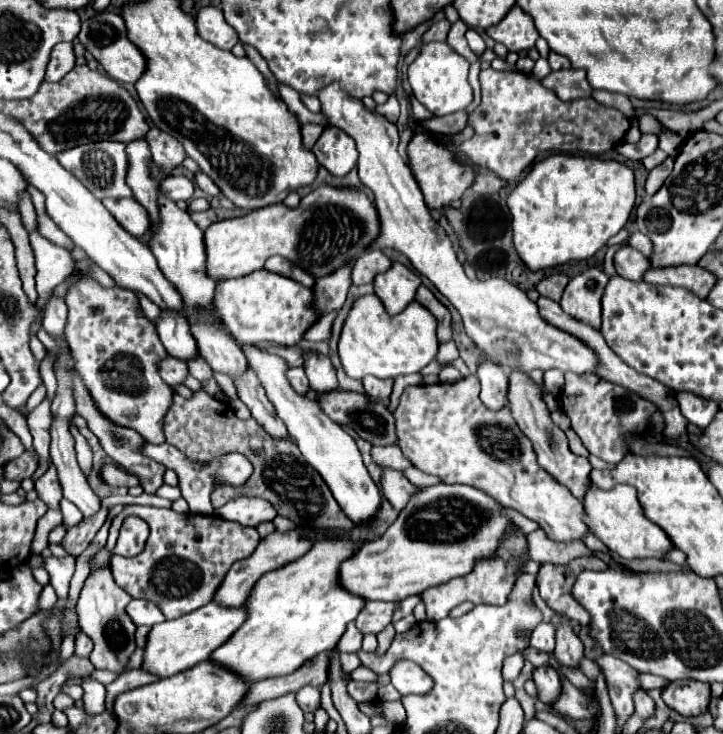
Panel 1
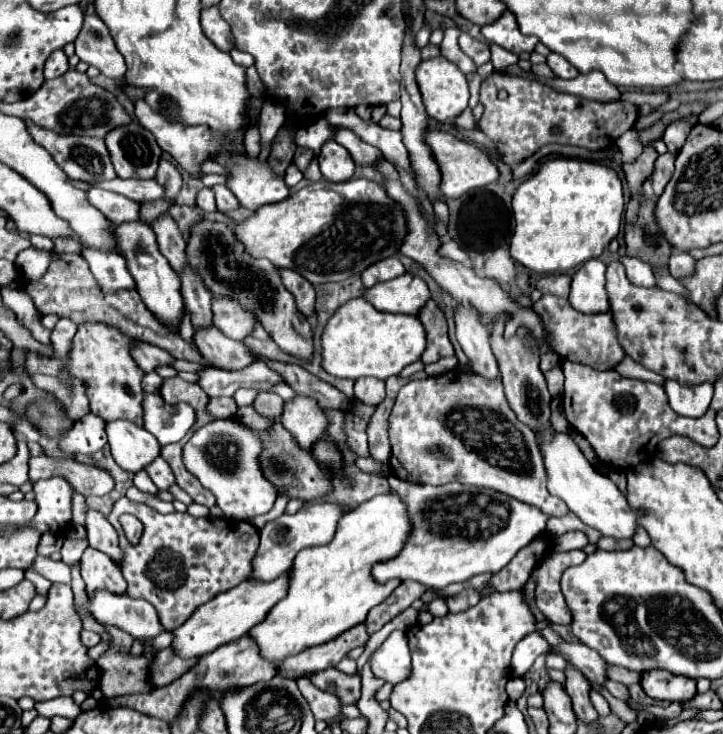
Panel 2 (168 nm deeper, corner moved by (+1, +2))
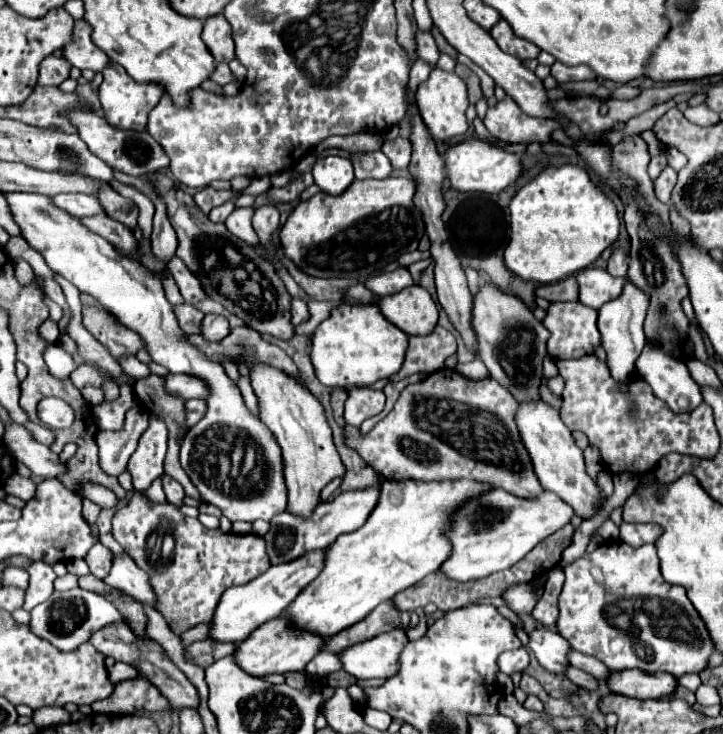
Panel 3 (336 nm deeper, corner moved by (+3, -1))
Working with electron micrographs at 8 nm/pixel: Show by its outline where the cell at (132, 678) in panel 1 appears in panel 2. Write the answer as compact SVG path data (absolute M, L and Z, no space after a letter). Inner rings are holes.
M171 647L157 653L157 659L149 665L149 679L155 687L169 685L175 677L189 671L195 663L183 663L183 659L175 659L171 655Z

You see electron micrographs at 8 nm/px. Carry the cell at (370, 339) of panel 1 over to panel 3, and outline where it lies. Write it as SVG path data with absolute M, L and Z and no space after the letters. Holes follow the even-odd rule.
M337 306L331 310L329 318L325 318L313 332L313 350L311 350L311 362L315 366L315 374L317 378L329 386L329 388L345 388L345 386L353 386L353 384L373 384L381 378L389 378L391 374L395 374L405 360L405 350L407 350L407 342L409 336L401 334L383 314L381 310L377 310L377 306L369 306L369 308L357 308L357 306Z

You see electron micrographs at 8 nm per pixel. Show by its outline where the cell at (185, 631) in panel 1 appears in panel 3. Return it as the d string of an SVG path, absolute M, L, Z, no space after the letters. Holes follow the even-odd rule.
M325 548L303 554L301 558L295 558L291 562L275 564L259 578L255 578L243 586L229 588L221 596L221 602L215 610L215 616L211 622L213 628L211 628L209 638L217 640L217 642L241 642L241 640L245 640L253 630L257 630L257 626L269 622L271 618L281 616L281 612L297 598L297 594L309 582L313 582L313 578L319 576L319 572L323 570L323 564L325 564Z

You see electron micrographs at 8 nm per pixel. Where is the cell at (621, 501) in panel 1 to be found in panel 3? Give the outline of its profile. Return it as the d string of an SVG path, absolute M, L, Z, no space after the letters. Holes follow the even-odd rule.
M541 398L537 402L519 402L519 408L515 412L515 424L521 436L523 446L527 448L531 456L533 470L541 482L541 486L549 492L555 492L561 500L565 500L569 506L573 506L575 514L581 518L591 518L597 514L597 500L599 500L599 488L585 472L585 460L583 450L575 444L571 430L563 424L559 418L559 412L543 402Z

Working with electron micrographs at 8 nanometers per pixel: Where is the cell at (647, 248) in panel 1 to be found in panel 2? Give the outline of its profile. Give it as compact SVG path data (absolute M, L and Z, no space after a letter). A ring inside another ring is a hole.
M673 251L673 255L669 257L669 271L673 277L683 277L687 273L691 273L693 265L695 265L695 259L689 255L689 253L679 253L679 251Z

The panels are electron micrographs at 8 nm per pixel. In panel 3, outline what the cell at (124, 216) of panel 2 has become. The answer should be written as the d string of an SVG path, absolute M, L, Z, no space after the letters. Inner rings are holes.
M69 192L69 194L57 194L51 200L53 200L53 206L57 206L57 208L61 208L61 210L65 210L71 216L77 216L77 218L103 212L99 202L89 194L73 194L73 192Z

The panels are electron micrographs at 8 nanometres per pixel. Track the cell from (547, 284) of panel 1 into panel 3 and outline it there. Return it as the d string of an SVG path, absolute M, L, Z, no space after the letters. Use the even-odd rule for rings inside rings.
M565 278L561 282L553 282L549 286L539 286L537 288L537 296L547 298L551 302L571 302L579 298L579 290L577 290L577 280L573 278Z

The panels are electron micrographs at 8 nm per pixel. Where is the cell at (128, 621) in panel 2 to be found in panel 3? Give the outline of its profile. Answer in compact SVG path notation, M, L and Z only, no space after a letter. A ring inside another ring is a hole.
M77 586L67 592L53 592L45 602L37 604L31 610L29 626L33 634L51 642L61 652L73 652L81 644L85 644L93 632L97 632L101 626L107 626L109 622L115 622L115 620L123 620L123 618L121 614L117 614L113 604L105 602L105 598L101 598L99 594Z

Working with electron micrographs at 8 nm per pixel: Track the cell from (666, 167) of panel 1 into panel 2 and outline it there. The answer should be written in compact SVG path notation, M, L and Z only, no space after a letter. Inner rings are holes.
M673 153L659 155L659 159L655 161L655 169L653 169L653 175L651 175L651 183L653 183L653 191L655 191L657 197L663 193L667 181L671 179L673 163L675 163L675 155Z

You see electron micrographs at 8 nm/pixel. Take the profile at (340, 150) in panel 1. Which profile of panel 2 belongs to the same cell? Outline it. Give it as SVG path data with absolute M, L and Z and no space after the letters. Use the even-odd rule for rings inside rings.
M329 139L321 147L319 167L321 167L321 175L333 183L351 179L351 175L355 171L355 163L353 163L351 155L347 155L347 149L343 145L335 143L333 139Z

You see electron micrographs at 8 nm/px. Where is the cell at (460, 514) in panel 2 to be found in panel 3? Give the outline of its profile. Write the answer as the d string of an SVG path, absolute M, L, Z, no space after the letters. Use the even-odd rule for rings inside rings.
M495 488L483 498L467 502L453 516L453 526L449 530L453 556L443 562L441 572L459 582L467 582L485 578L499 570L507 570L525 554L529 554L541 540L569 524L573 516L575 510L553 492L545 490L535 498L519 498L501 488Z

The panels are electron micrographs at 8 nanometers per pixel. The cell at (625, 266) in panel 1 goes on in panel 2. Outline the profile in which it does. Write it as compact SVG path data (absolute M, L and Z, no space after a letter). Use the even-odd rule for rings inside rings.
M623 255L621 263L623 263L625 273L627 273L627 277L629 277L629 281L633 285L637 285L637 287L653 287L655 285L653 271L651 271L651 267L645 261L629 257L629 255Z

